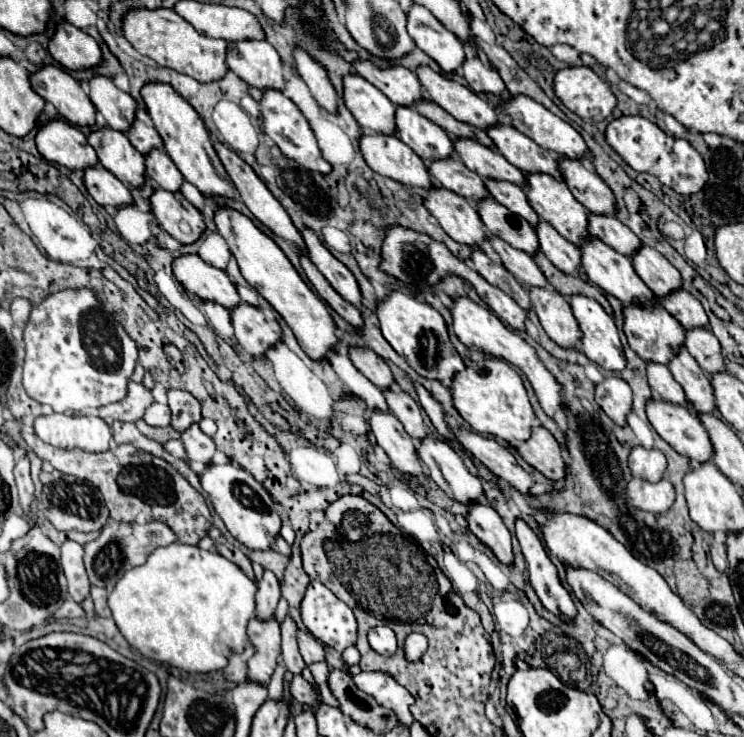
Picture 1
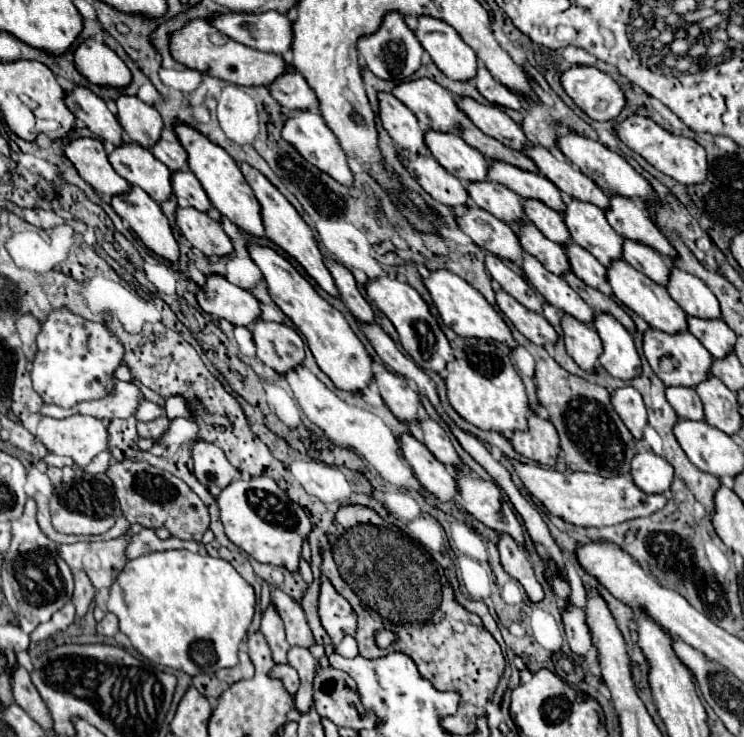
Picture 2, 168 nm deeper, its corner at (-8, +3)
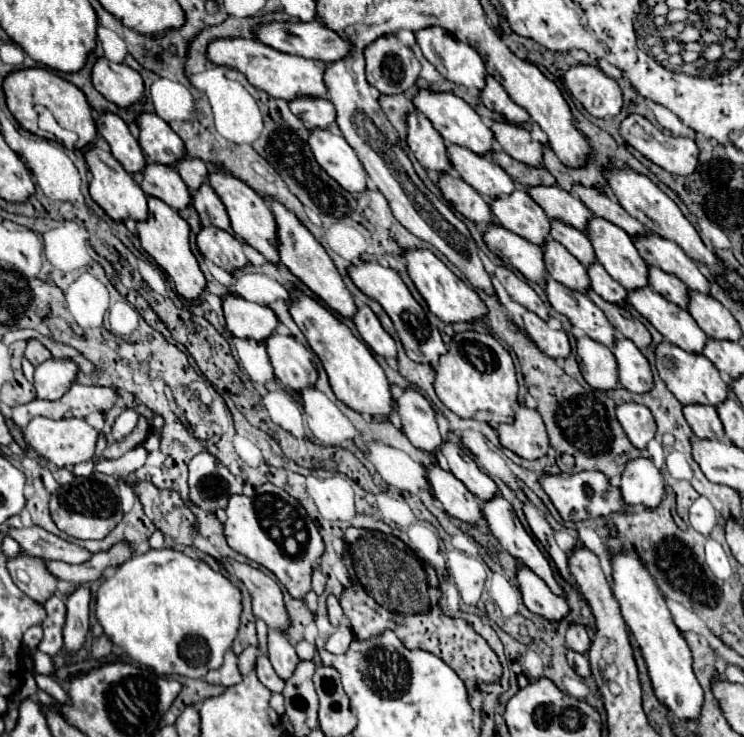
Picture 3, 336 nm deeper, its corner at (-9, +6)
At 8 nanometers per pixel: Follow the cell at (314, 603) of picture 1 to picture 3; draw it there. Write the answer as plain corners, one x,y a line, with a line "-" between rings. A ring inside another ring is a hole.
330,595
330,597
328,597
328,615
330,615
330,623
332,623
332,625
338,625
340,619
342,619
342,613
344,613
344,611
342,611
338,599
336,599
334,595

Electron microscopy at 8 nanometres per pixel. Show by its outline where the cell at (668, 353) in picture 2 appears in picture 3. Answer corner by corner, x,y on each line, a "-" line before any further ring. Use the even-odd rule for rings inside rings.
668,341
660,343
656,347
656,369
660,379
668,385
668,389
674,393
674,397
682,405
720,405
728,397
728,385
722,379
720,371
704,357
704,355
694,355
688,353

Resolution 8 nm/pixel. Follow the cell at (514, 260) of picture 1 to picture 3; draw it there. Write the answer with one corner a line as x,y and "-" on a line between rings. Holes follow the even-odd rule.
554,279
546,281
546,293
554,311
568,317
568,321
574,327
582,329
590,339
606,345
608,349
614,349
616,343
614,327
586,295
566,289
564,285
558,285
558,281

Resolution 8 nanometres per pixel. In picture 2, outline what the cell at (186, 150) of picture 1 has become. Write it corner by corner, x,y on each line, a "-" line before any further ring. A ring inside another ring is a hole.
175,124
175,134
189,156
187,158
189,170
199,178
211,204
223,216
227,216
231,222
235,222
239,228
247,230
253,236
263,236
265,230
263,230
263,222
261,222
261,214
259,214
261,212
259,202
257,202
251,186
243,178
237,162
229,156
229,152
225,152
225,148
221,148
219,144
213,144
207,136
201,136
201,132
197,132
195,128
189,128
189,124

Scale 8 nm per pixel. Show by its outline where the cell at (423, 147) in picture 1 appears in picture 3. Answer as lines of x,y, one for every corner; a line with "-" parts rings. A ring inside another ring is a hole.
448,145
448,155
452,167
482,197
486,199
500,197
516,189
516,183
508,177
508,173
500,165
496,165
490,157
480,157
460,145

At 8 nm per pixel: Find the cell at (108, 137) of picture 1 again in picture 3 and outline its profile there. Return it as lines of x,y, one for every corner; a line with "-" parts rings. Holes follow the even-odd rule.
158,163
146,165
142,173
142,189
152,197
162,199
166,205
170,205
176,211
186,209
192,203
192,195
186,189
182,177
178,177
178,173
166,165
158,165

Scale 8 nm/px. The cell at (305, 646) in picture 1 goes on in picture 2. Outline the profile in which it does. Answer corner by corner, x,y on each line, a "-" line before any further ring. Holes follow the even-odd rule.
273,590
271,592
271,600
275,602
283,624
285,624
285,634
287,634
287,642
291,646
303,646
303,648
311,648
315,644
313,640
313,632
305,620
305,614
301,610
301,606
287,596
281,590

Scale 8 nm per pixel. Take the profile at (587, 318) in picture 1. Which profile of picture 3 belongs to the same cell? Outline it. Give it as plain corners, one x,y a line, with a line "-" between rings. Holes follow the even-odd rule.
618,339
614,355
618,361
620,383
624,389
628,389
630,393
648,393
654,387
650,363
630,339

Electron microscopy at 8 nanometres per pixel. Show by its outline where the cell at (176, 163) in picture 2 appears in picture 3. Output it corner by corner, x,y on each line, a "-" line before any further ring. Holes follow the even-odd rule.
186,157
182,159
178,165
176,165
180,177
184,179
184,183
188,185
190,193
196,193
204,183
208,183
208,177
210,177
210,169
204,161
200,159
192,159
192,157

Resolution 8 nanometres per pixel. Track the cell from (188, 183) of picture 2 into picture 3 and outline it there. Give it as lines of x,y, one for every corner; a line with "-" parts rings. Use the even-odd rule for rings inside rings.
202,185
192,197
192,203
206,225
214,225
222,231
230,231
230,217
226,217
226,207
222,205
220,197
214,193
210,185

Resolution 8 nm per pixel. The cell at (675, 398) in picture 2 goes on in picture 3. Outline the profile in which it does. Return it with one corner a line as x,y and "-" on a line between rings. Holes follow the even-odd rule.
686,405
684,417
688,425
692,427
694,435
698,439
714,439
714,441
726,441
722,421
718,419
718,413
714,407
708,405

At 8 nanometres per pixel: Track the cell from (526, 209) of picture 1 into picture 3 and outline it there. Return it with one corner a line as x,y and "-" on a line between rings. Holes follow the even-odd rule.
552,221
552,237
558,241
558,243
562,243
584,267
590,267
590,265
594,265
594,261
596,261
596,257
594,257
594,247
590,245
590,239
582,233
582,231
578,231
578,229
574,229
574,227
570,227
570,225
564,225
562,221

